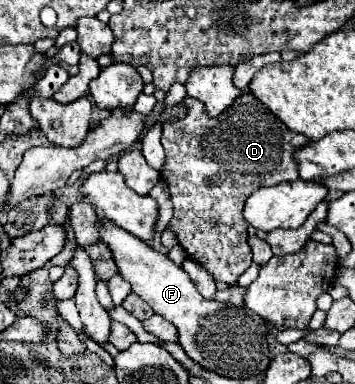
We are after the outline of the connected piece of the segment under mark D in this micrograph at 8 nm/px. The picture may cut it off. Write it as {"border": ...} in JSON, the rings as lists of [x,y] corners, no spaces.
{"border":[[[250,92],[240,94],[232,106],[214,118],[208,116],[200,100],[186,96],[184,102],[188,116],[176,124],[164,124],[162,132],[166,162],[160,168],[160,176],[168,184],[174,204],[170,230],[176,232],[178,244],[194,262],[202,264],[214,280],[232,286],[252,264],[246,232],[248,222],[242,216],[246,198],[262,186],[294,182],[298,178],[294,150],[310,140],[288,130],[286,124]]]}

